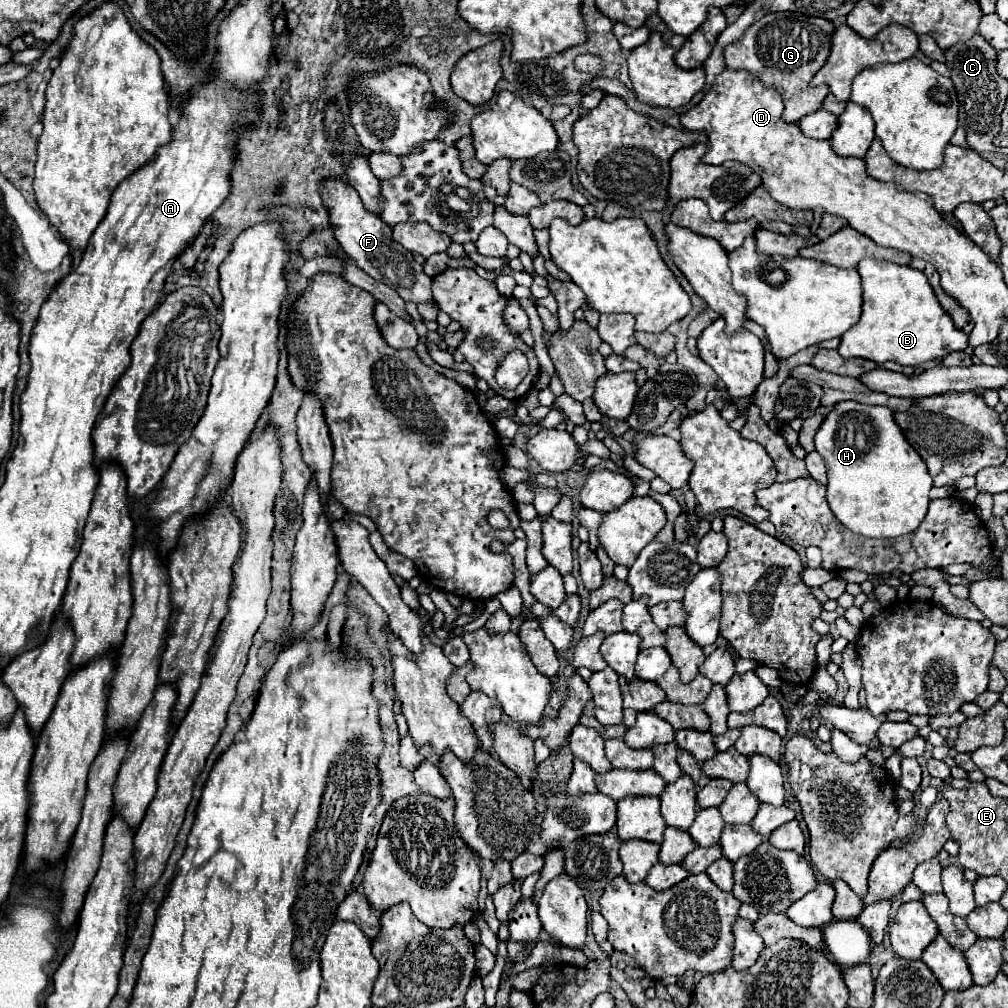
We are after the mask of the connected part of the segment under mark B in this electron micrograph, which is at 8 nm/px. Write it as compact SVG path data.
M864 258L858 264L864 292L864 312L852 330L848 330L838 346L844 358L868 358L874 362L894 360L902 366L918 366L928 360L940 360L948 352L964 350L968 334L954 326L954 320L940 306L926 274L922 270L900 266L884 260Z

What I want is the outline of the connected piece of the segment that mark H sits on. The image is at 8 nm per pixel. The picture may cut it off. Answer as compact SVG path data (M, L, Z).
M838 402L814 436L816 452L828 468L828 506L854 534L898 538L914 532L926 516L932 478L924 460L906 442L888 406Z

